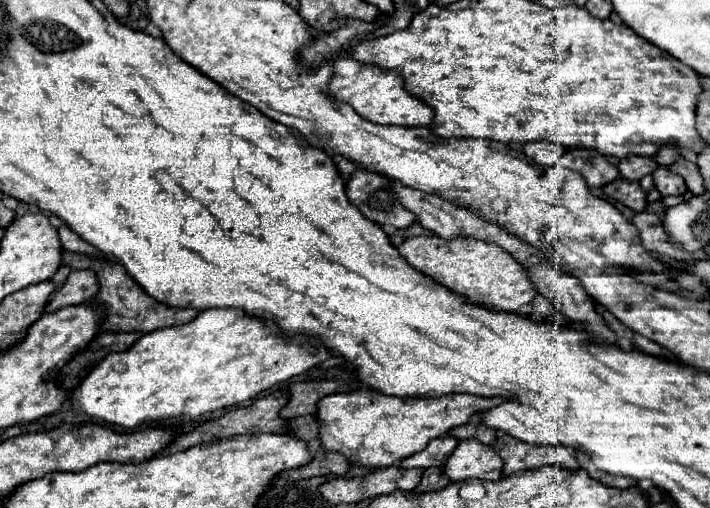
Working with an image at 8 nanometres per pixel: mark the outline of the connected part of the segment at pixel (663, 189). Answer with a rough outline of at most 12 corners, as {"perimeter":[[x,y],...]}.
{"perimeter":[[667,166],[653,172],[661,196],[683,196],[687,186]]}

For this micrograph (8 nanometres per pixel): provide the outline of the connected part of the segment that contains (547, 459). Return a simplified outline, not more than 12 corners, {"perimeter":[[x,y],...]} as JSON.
{"perimeter":[[499,432],[493,448],[503,476],[559,464],[575,466],[575,450],[535,446]]}

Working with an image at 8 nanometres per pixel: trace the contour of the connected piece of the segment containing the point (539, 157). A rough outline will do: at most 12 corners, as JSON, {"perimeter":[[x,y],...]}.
{"perimeter":[[527,142],[523,154],[539,166],[555,166],[565,150],[553,142]]}

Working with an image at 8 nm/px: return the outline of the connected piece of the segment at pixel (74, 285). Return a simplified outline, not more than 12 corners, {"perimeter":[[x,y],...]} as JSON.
{"perimeter":[[73,270],[45,312],[81,304],[97,294],[93,270]]}

